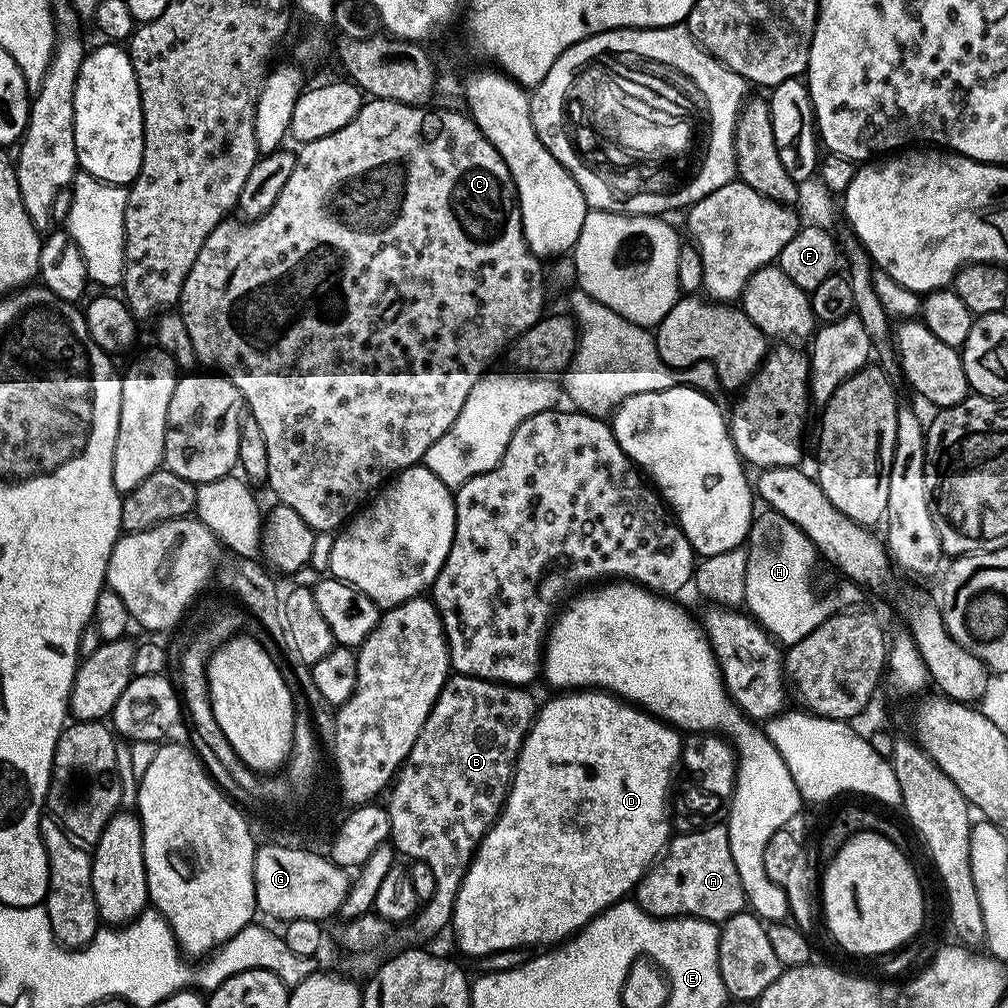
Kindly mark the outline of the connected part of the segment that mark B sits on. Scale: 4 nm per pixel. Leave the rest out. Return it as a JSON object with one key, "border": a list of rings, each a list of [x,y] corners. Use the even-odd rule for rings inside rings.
{"border":[[[449,675],[410,754],[400,765],[390,792],[396,796],[408,796],[408,828],[397,827],[390,843],[401,857],[409,856],[409,861],[430,866],[430,870],[434,870],[434,882],[438,886],[434,890],[434,898],[423,901],[416,915],[399,929],[401,945],[423,945],[423,940],[434,939],[443,928],[447,929],[451,925],[456,889],[462,886],[462,878],[476,856],[477,846],[492,828],[492,823],[500,817],[504,800],[512,787],[520,747],[536,720],[538,700],[536,704],[535,698],[528,691],[527,687],[500,684],[497,680]],[[451,880],[450,888],[440,886]]]}

